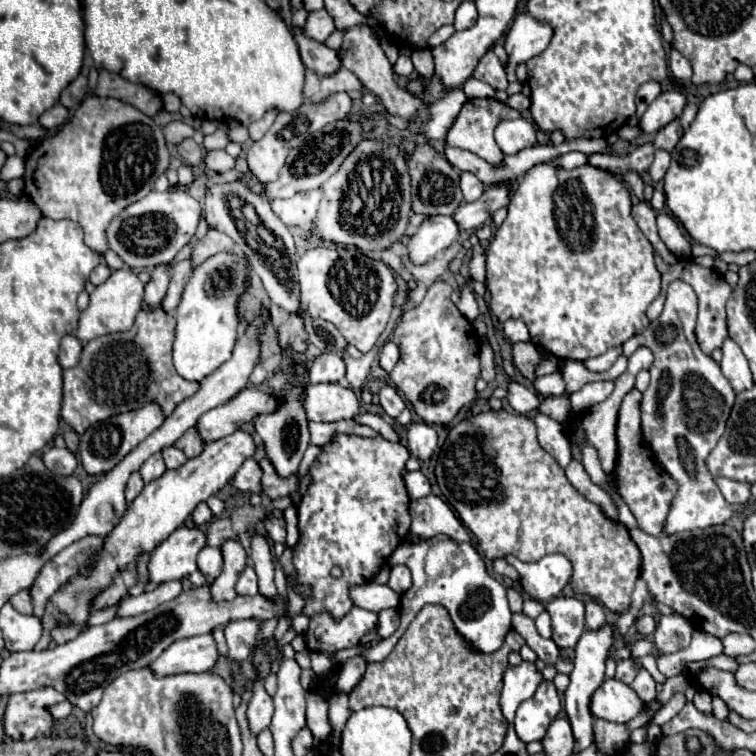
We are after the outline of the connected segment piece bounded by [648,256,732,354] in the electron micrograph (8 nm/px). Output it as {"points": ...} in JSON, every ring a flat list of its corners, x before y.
{"points":[[656,256,656,268,658,268,660,274,662,274,662,292,660,292,660,296,650,304,650,308,648,308,648,318,650,318,650,320,656,320,656,318,660,316,662,304,664,304,664,298,666,298,666,288,668,288,670,282,674,282,676,278,688,282,688,284,694,288,694,292,696,292,696,296,698,296,698,306,700,306,700,308,698,308,698,322,696,322,696,338,698,338,698,344,700,344,700,348,704,350,704,354,712,354,712,350,720,348,722,342,724,342,726,336,728,336,728,326,726,326,726,300,728,300,730,294,732,294,730,284,724,280,724,276,722,276,718,270,698,266,698,264,690,262,690,260,678,260,676,264,666,264,660,256]]}

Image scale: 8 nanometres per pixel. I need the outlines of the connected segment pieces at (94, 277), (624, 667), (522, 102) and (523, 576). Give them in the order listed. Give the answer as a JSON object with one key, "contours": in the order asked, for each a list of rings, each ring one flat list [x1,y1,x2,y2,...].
{"contours":[[[102,262,102,264,98,264,98,266,92,270,92,274,90,274,90,282,92,282,94,286,98,286,98,284,102,284,108,276,110,276,110,268]],[[620,660,614,678,620,680,620,682,624,682,624,684,630,684,634,680,634,676,636,676,638,670,640,670,640,666,636,666,634,660]],[[514,94,514,96,508,96,506,104,508,104,510,108,516,108,516,110,520,110,522,114,528,114,528,108,530,108,530,100,528,100,526,96,522,96,522,94]],[[548,554,538,562,522,562,516,556,506,556,506,560,518,570,524,592,538,602,556,598,572,578,572,564,564,554]]]}

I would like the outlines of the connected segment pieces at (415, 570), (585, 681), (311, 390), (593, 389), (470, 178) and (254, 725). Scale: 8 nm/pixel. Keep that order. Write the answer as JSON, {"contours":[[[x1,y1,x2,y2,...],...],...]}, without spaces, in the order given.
{"contours":[[[440,536,432,538,428,542,400,544,392,552,392,556,388,558,388,565,390,567,396,564,406,564,410,568,410,572,412,572,412,586,400,598,400,626,398,626,398,630,390,638,380,638,376,642,376,646,370,646,362,654,362,658,366,662,382,662,392,652,394,644,398,642,398,638,402,636,402,632,408,628,408,624,414,620,414,616,418,614,418,610,424,604,440,604,440,606,444,606,448,610,448,614,452,616,452,622,454,622,456,630,470,642,472,648,476,648,480,652,496,652,502,646,506,634,512,630,512,626,510,626,512,612,508,608,506,588,494,576,488,574,482,556,468,542,458,544,462,548,462,552,464,552,464,564,456,570,456,586,454,586,454,590,438,590,438,580,432,582,432,584,428,584,428,576,424,572,426,554,432,548,432,544,436,544,438,540,440,540]],[[604,624,600,630,584,630,584,634,580,636,578,644,576,644,576,662,574,662,574,670,570,674,570,686,566,688,566,714,568,720,572,724,574,730,574,738,576,738,576,750,584,750,594,742,594,732,592,732,592,720,594,716,590,714,590,696,592,692,604,682,604,662,610,654,610,648,614,644,614,626,612,624]],[[310,384,304,388,304,398,300,398,300,402,304,402,306,418,314,422,334,422,340,418,354,418,356,414,360,414,360,398,352,388,340,384]],[[588,382,586,386,582,386,578,392,574,392,570,396,572,410,574,412,586,412,594,404,606,400,610,396,612,388,614,388,612,382]],[[462,172,460,174,460,190,464,194,464,202,474,202,484,192,484,184,474,174]],[[262,680,256,682,254,686,254,696,248,704,248,726,252,730,252,736,258,736,264,728,270,726,270,720,272,720,272,714,274,714,274,706,272,706,272,698,266,694,264,686,262,686]]]}

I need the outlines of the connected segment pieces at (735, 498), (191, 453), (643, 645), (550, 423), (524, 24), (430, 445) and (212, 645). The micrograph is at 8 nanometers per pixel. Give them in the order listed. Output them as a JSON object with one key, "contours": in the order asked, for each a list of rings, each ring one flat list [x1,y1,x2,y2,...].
{"contours":[[[720,476,720,478,716,478,716,486,720,488,720,492,728,504,746,504,752,496,750,486,746,482,736,482,736,480]],[[192,426,192,428,188,428,188,430,178,438,178,442,176,442,174,446,180,448,180,450,186,454,186,458,196,458,196,456,200,456,202,450,204,450,204,440,200,438,198,428]],[[650,638,636,640,632,648,632,656,646,656,646,654,652,654,652,656,656,654,656,646,652,646,652,640]],[[538,412,534,416,534,424,538,428,538,442,540,446,556,458,556,462,564,468,572,460,572,448,570,448,570,438,564,434,564,426,558,424,556,420,548,418,546,414]],[[518,14,512,20,504,36,504,50,508,54,508,62,504,64,504,70,510,82,516,80,514,76,516,66,544,52,550,38,552,38,552,28,548,24,534,20,528,14]],[[412,422,406,432,408,432,406,438,408,438,410,454,420,460,428,460,434,454,438,442,434,428,428,426,426,422]],[[212,634,176,640,168,646,158,660,150,664,156,676,170,676,180,672,208,672,218,660,216,640]]]}

